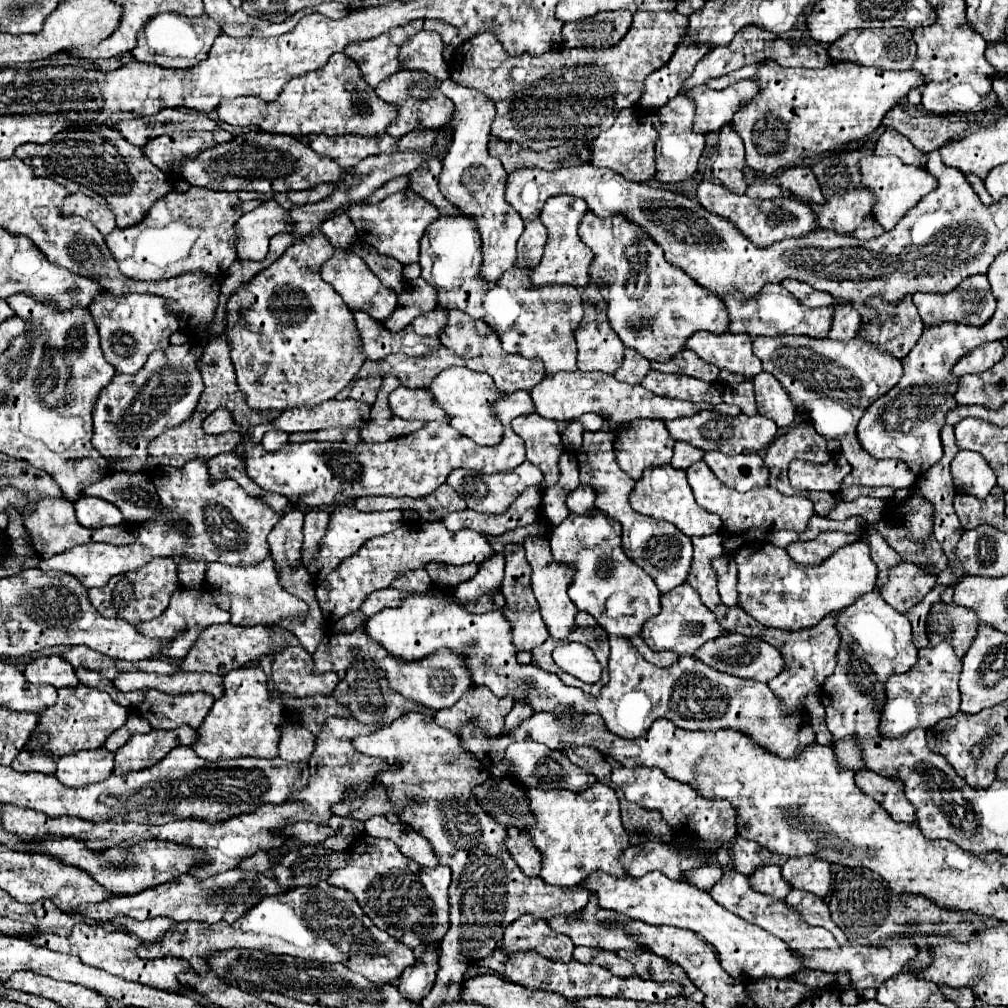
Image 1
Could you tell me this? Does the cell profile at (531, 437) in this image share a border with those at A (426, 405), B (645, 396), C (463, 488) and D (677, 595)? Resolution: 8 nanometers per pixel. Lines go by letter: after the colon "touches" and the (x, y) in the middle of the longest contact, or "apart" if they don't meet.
A: apart
B: touches (546, 418)
C: touches (537, 468)
D: apart

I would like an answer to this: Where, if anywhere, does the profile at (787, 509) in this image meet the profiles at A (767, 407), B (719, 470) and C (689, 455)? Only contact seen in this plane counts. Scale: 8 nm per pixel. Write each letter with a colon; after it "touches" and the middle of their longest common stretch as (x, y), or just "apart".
A: apart
B: touches (728, 486)
C: touches (692, 463)

